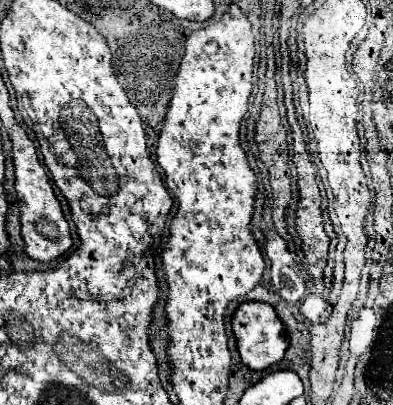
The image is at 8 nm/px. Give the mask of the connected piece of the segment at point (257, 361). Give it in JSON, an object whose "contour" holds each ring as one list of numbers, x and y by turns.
{"contour":[[246,301,238,307,238,311,232,317,232,331,236,337,236,345,238,345,242,363,254,371,264,371,270,365,278,363,290,345,284,325,282,325,280,317,276,315,276,309,272,305,260,303,260,301]]}

